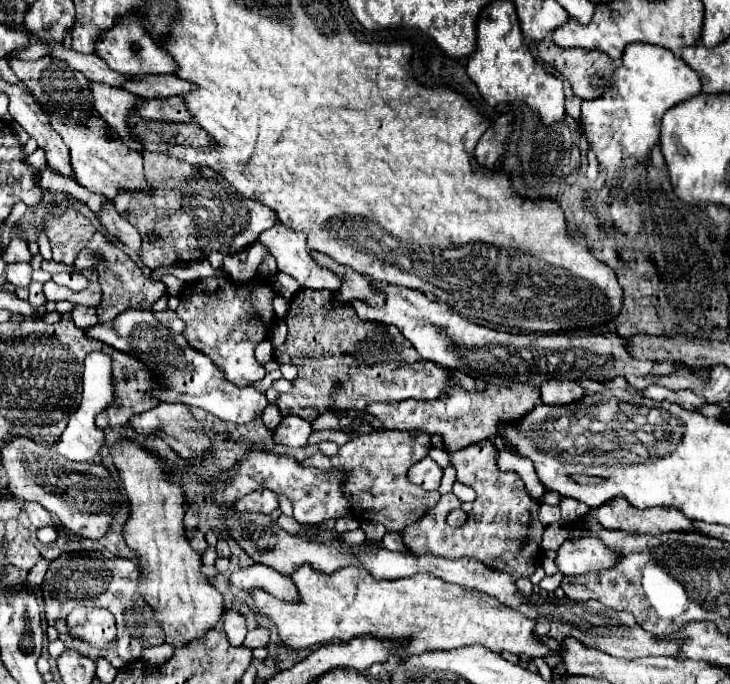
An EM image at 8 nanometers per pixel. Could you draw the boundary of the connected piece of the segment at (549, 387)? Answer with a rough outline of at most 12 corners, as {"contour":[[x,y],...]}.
{"contour":[[552,379],[540,387],[546,405],[568,405],[584,397],[576,381]]}

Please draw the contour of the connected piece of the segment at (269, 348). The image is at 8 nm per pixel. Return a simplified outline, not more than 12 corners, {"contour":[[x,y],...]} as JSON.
{"contour":[[269,339],[257,345],[255,357],[261,365],[274,359]]}

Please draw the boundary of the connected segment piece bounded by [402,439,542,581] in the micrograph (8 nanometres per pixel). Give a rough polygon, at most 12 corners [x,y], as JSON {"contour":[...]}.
{"contour":[[494,439],[450,453],[476,491],[454,529],[428,509],[402,531],[416,555],[474,557],[514,581],[542,541],[538,503],[498,471]]}

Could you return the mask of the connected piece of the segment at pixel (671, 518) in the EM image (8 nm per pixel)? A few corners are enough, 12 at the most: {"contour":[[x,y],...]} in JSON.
{"contour":[[624,497],[590,515],[626,533],[694,531],[674,507],[632,507]]}

